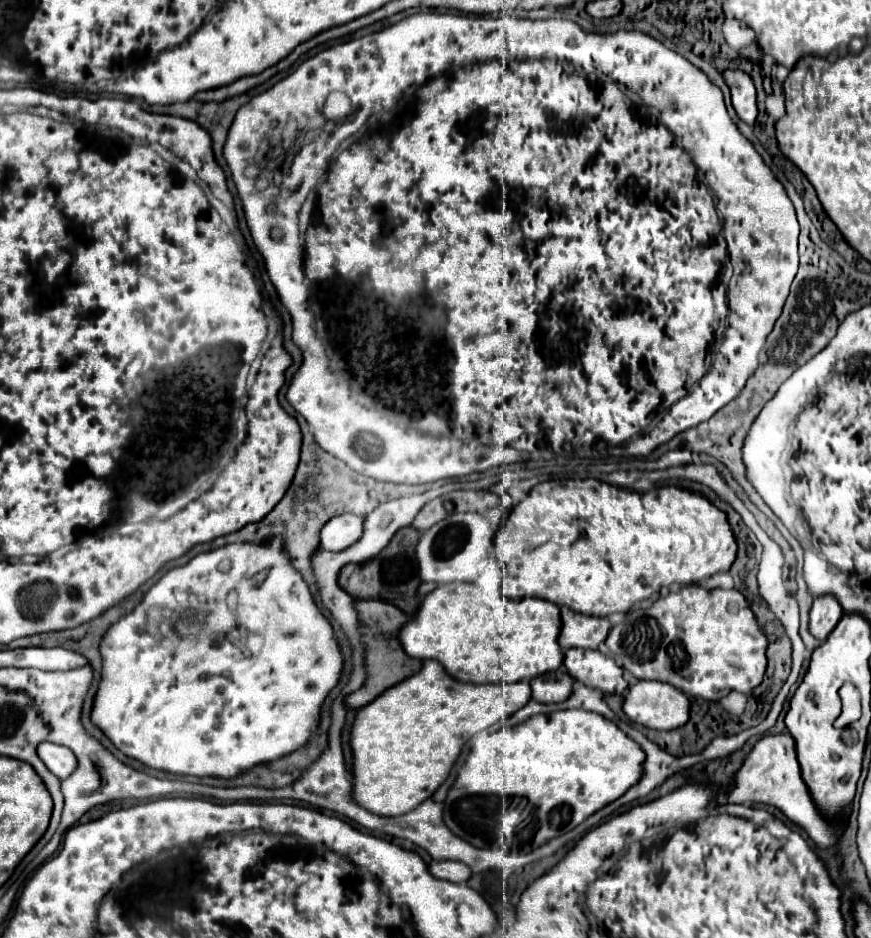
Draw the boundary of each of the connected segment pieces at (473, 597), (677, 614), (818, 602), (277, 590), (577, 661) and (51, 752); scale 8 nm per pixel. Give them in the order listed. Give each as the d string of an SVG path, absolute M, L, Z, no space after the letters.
M485 568L477 580L437 586L429 592L417 612L417 618L401 628L399 640L403 650L419 660L439 660L449 676L459 682L487 684L487 682L519 682L531 680L549 668L559 668L563 660L561 646L557 644L557 624L561 624L555 604L539 598L525 598L519 602L505 600L501 592L503 574L498 568Z
M685 586L679 592L669 592L653 602L645 610L633 610L625 620L611 628L605 644L615 654L623 670L631 672L637 680L659 680L669 682L683 694L717 702L731 690L749 694L763 680L767 666L765 650L767 640L757 626L757 620L747 600L737 590L705 590L701 586Z
M819 596L813 600L813 608L809 612L809 632L823 642L837 626L841 616L843 610L833 596Z
M279 538L271 540L269 544L229 544L193 558L183 568L169 570L145 594L141 604L131 614L123 616L117 624L113 624L113 628L109 628L105 640L101 640L101 656L103 682L95 694L91 720L111 738L111 742L127 756L137 758L139 762L157 770L221 778L233 778L241 774L241 770L251 770L255 764L271 762L301 748L311 738L313 726L317 724L319 706L329 690L337 684L343 666L341 652L333 640L333 628L315 606L309 588L301 582L301 574L297 574L297 570L289 564L289 556L285 556Z
M565 650L563 664L573 680L589 688L597 688L605 694L623 694L627 690L623 670L615 664L613 658L603 656L599 650Z
M41 742L37 748L37 754L45 762L45 766L61 780L69 778L73 770L77 768L77 758L73 750L69 750L67 746L53 744L53 742Z

